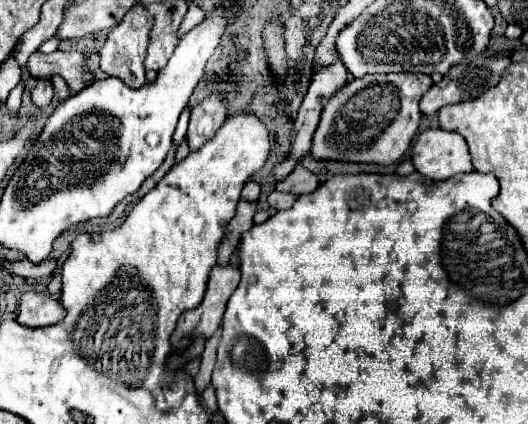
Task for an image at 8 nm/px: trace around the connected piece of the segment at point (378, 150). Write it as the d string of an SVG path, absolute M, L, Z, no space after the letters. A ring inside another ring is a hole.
M413 73L365 75L349 81L323 107L319 127L313 135L311 157L317 161L345 163L397 163L419 129L419 99L431 85L431 77Z

